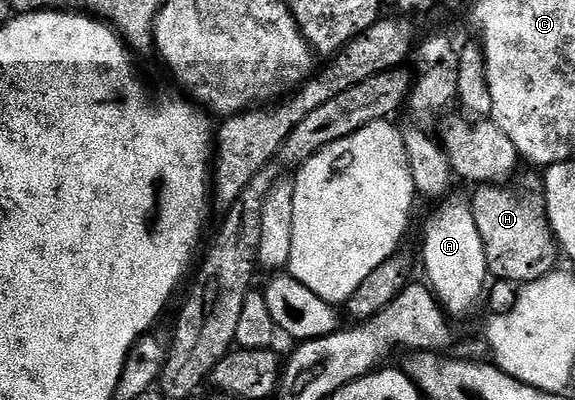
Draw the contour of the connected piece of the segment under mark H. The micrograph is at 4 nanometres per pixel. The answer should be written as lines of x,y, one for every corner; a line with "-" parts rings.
480,186
477,194
471,195
474,224
478,224
478,232
486,248
489,275
504,282
527,284
557,269
558,243
541,195
511,194
504,189
508,188

